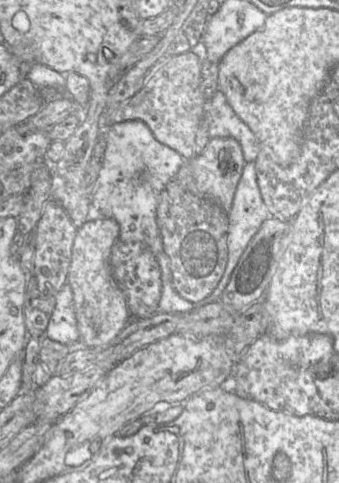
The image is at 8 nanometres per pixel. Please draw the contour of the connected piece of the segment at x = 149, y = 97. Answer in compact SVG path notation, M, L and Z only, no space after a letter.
M187 51L173 56L158 67L139 92L110 114L110 123L141 120L160 143L175 150L188 161L196 155L196 132L204 112L200 58L194 52Z

